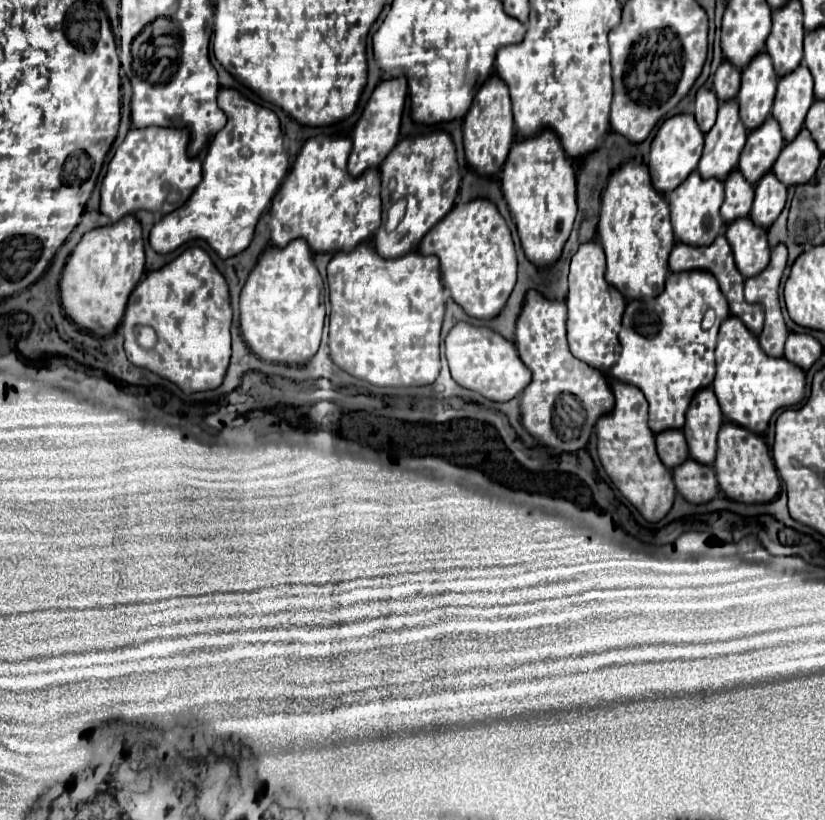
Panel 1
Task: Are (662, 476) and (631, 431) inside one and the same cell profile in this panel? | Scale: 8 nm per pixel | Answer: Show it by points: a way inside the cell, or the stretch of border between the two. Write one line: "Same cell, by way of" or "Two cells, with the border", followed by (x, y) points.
Same cell, by way of (649, 470), (649, 455), (647, 436)

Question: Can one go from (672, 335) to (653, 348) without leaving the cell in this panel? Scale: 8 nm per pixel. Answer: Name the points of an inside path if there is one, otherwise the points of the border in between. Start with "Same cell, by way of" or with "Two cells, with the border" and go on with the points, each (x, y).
Same cell, by way of (660, 345), (656, 351)

